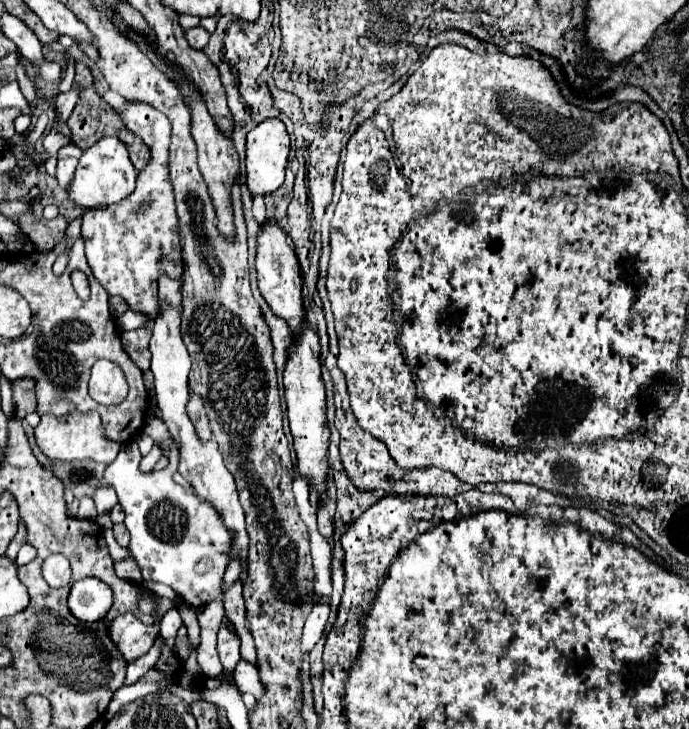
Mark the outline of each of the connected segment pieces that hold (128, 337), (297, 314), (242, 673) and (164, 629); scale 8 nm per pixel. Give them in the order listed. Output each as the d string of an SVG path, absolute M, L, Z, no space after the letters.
M140 327L134 331L124 331L120 335L124 351L130 355L130 359L140 367L142 371L150 369L150 351L148 351L148 341L150 341L150 327Z
M266 223L260 229L258 235L258 249L256 249L256 269L258 269L258 287L266 303L270 305L272 313L282 317L294 339L300 337L302 333L302 323L304 323L304 301L302 301L302 279L300 279L300 265L296 259L294 249L288 245L288 239L282 231L280 225L276 223Z
M240 661L234 669L234 683L236 687L242 691L242 693L250 693L254 695L256 699L260 699L264 695L264 685L260 683L260 677L258 677L258 669L248 663L248 661Z
M176 609L168 611L168 615L162 617L160 621L160 635L162 637L176 637L178 629L182 627L182 619L180 619L180 613Z

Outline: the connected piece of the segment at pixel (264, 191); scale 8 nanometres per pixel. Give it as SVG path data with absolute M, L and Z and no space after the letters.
M266 119L246 135L246 185L252 197L270 195L284 183L284 171L290 153L286 127L278 119Z

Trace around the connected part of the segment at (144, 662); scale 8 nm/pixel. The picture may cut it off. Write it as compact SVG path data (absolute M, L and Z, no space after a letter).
M156 639L154 647L144 657L138 657L136 661L130 661L128 669L126 669L124 685L134 685L136 681L140 681L146 675L146 671L156 665L156 661L160 657L160 651L162 651L162 639Z

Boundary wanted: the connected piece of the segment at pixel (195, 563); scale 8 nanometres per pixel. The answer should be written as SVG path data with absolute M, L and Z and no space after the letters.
M128 441L128 445L120 447L116 461L112 465L108 465L108 469L104 471L100 485L102 487L112 485L118 493L118 501L126 511L124 525L130 531L130 551L142 569L142 577L152 579L152 581L160 581L160 583L172 587L174 593L186 605L200 609L222 595L222 579L224 579L224 571L228 565L230 533L228 533L228 527L220 521L220 515L216 513L216 509L212 509L212 505L200 501L194 493L190 493L184 487L180 487L178 483L174 483L172 475L177 472L178 461L178 447L173 443L170 455L168 455L168 465L162 471L140 473L138 445L136 445L136 441Z

